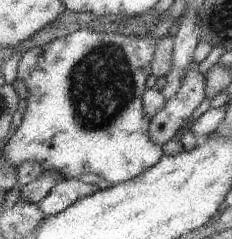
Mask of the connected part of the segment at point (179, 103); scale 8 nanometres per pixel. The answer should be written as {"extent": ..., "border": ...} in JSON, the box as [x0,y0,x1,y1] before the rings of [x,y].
{"extent":[150,66,206,148],"border":[[[194,66],[187,72],[179,93],[151,120],[150,132],[155,144],[164,148],[181,130],[188,130],[191,116],[201,106],[205,97],[206,76]]]}

